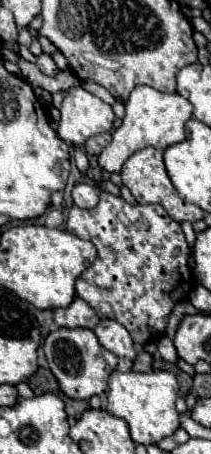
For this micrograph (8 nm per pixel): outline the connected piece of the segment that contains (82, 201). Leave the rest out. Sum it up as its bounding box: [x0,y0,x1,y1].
[73,184,99,208]

